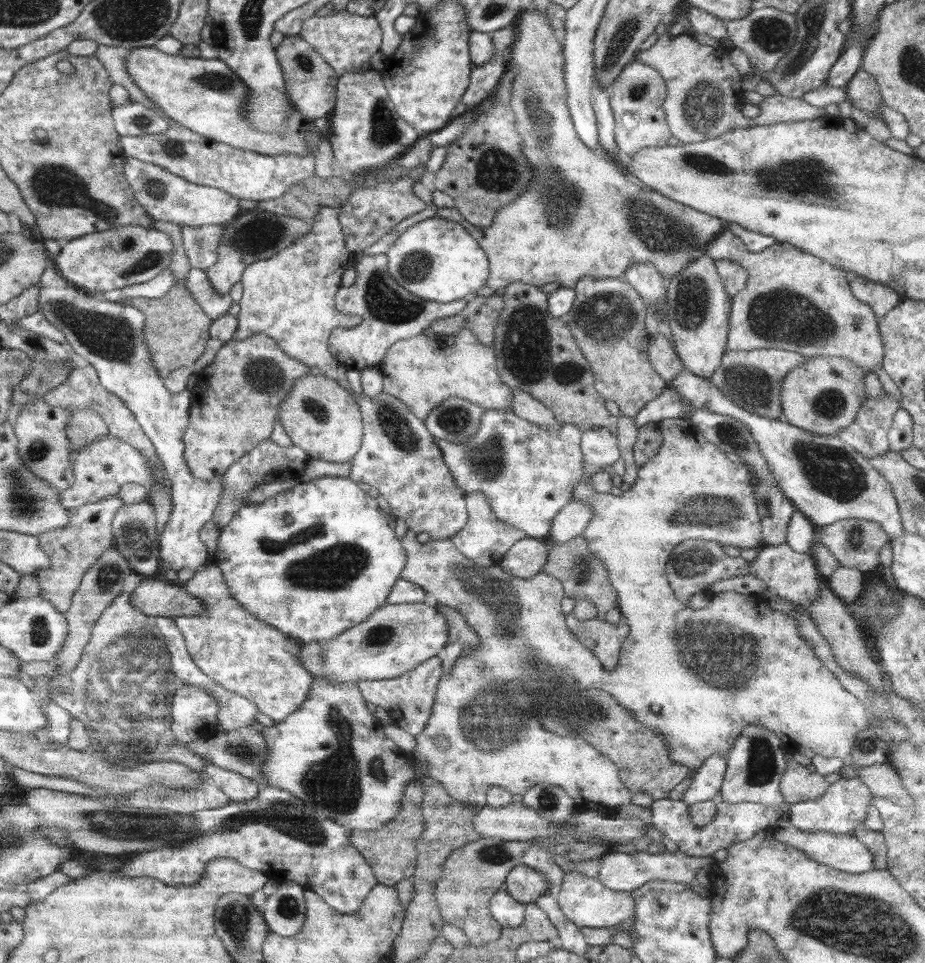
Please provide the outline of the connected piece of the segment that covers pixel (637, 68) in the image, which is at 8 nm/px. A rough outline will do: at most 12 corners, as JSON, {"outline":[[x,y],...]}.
{"outline":[[629,63],[610,88],[619,158],[673,136],[666,83]]}

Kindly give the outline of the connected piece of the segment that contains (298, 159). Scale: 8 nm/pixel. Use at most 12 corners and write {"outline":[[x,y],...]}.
{"outline":[[182,125],[121,136],[130,156],[242,200],[315,175],[310,154],[266,156]]}

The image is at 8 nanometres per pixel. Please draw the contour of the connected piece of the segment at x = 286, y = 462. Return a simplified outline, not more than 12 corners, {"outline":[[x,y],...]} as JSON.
{"outline":[[267,438],[222,475],[211,520],[219,528],[253,488],[296,480],[312,458]]}

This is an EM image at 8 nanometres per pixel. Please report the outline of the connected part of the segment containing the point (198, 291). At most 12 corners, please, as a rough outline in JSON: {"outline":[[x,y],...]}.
{"outline":[[190,268],[184,288],[213,322],[225,316],[230,296],[216,294],[205,272]]}

